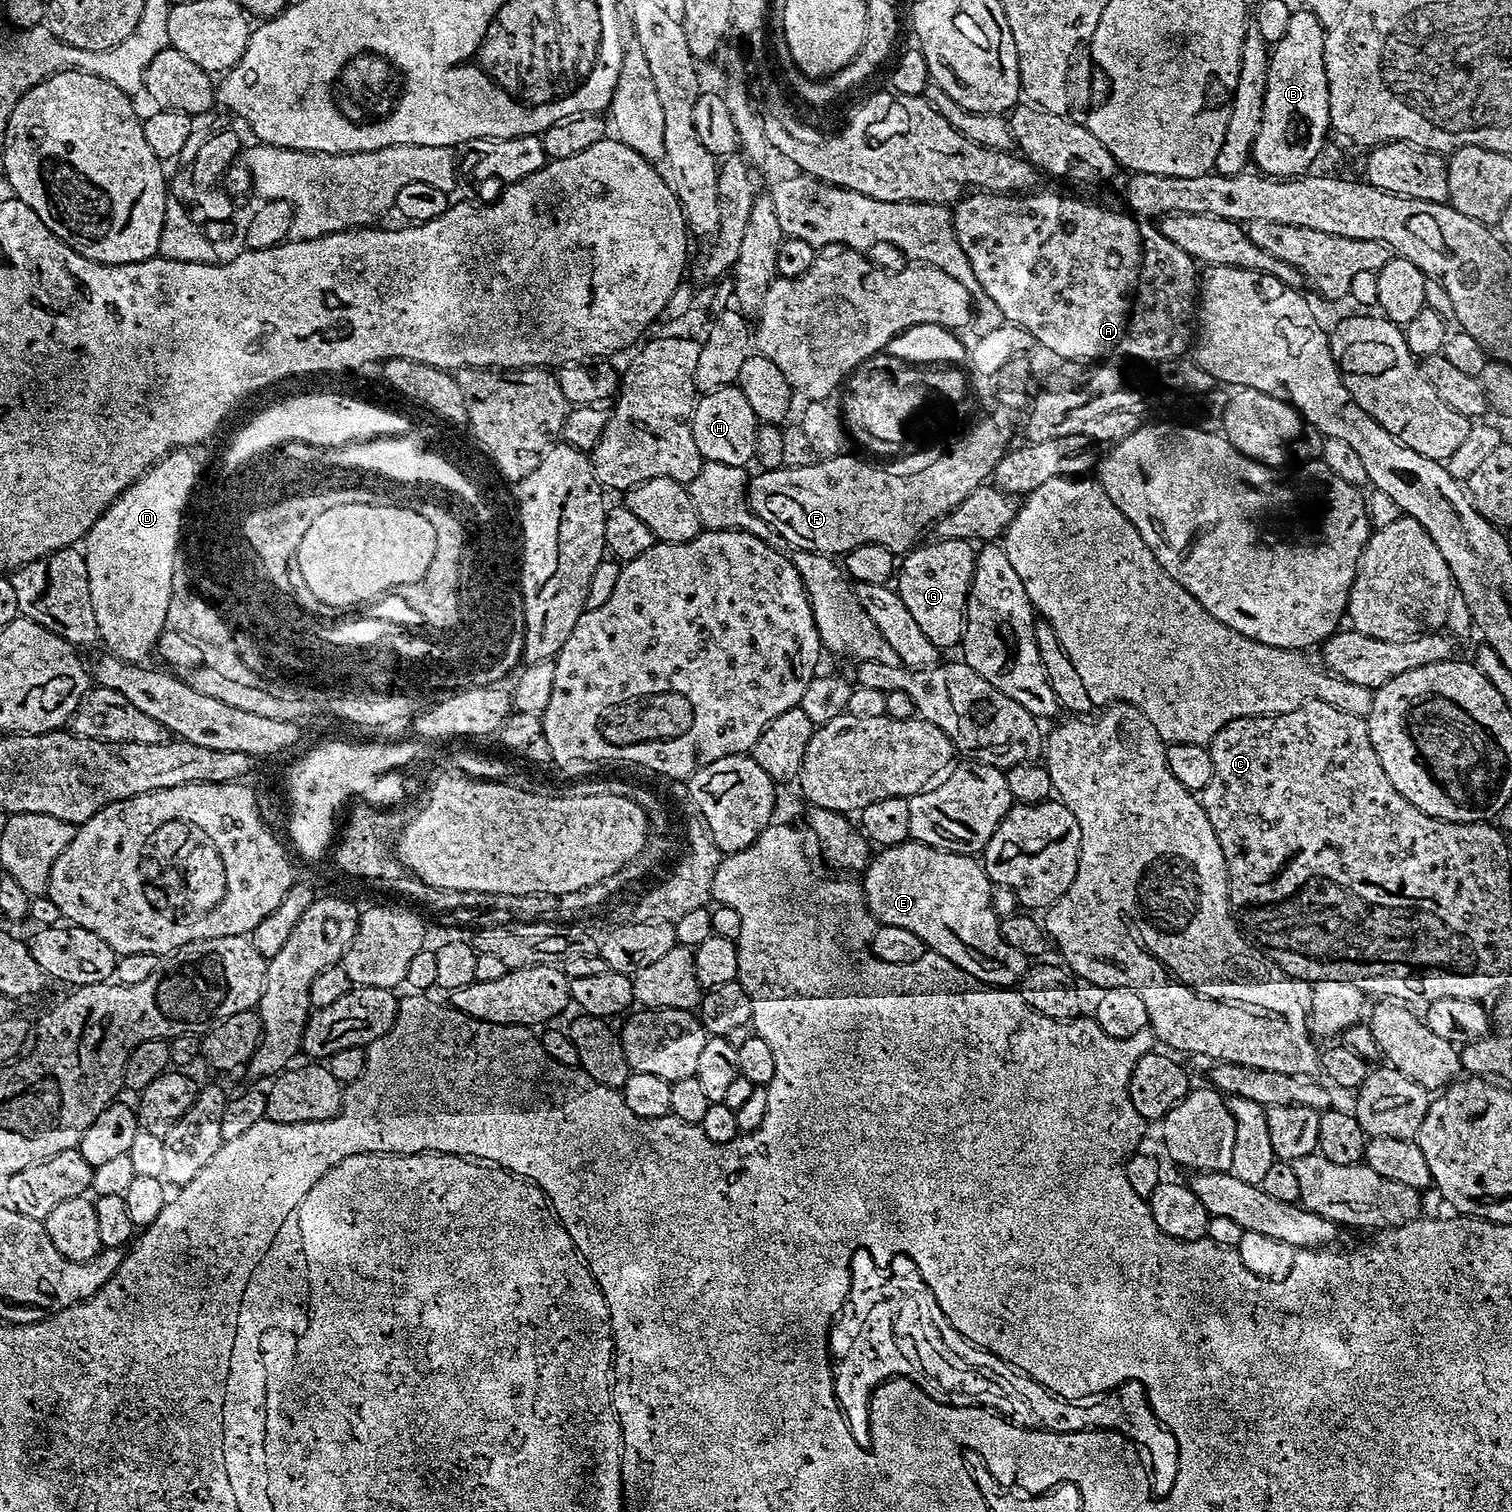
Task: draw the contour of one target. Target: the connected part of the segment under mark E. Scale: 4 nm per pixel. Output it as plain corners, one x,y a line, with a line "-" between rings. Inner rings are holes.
905,842
880,848
862,873
864,902
877,925
902,926
922,938
925,949
954,962
968,976
994,988
1019,985
1030,957
1000,937
1001,917
992,909
994,885
976,856

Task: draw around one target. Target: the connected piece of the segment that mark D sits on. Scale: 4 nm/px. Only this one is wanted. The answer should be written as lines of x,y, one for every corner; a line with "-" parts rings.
177,450
168,453
156,465
153,465
132,484
127,491
123,492
119,498
105,510
104,515
98,518
98,522
94,522
94,526
88,532
86,537
86,555
88,558
88,577
90,578
90,602
94,602
94,618
98,618
98,630
100,631
100,640
103,647
107,651
112,652
118,658
123,660
131,660
133,662
147,661
147,656
157,651
160,635
163,634
167,622
164,608
168,608
168,601
166,600
166,586
170,583
172,577
172,559
174,547
174,534
178,525
180,525
180,514
186,510
186,503
192,496
192,483
200,476
200,464
192,457
193,453
188,450

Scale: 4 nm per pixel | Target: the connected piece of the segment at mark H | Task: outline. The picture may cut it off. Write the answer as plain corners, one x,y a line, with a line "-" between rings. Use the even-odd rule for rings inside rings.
739,386
705,392
692,409
694,446
698,446
705,461
721,463
723,466
744,468
748,463
753,463
757,427
754,410
750,410
750,402
746,402
746,394

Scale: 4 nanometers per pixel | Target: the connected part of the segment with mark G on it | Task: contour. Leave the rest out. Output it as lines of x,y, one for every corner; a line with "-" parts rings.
936,538
933,541
933,544
916,546
921,548
913,547
903,557
894,587
902,602
906,602
906,610
910,610
914,622
918,622
922,634
930,638
933,646
941,650
955,649
963,638
967,596
975,573
977,549
967,540

